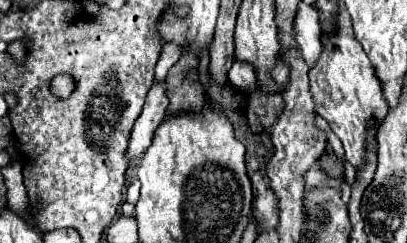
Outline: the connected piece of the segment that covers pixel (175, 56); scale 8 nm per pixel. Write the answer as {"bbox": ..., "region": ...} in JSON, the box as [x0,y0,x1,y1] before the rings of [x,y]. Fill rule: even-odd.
{"bbox":[155,44,181,82],"region":[[[169,44],[169,46],[163,48],[161,58],[159,58],[159,62],[157,62],[157,68],[155,68],[155,82],[161,82],[161,80],[165,82],[167,72],[169,72],[169,68],[179,60],[179,54],[181,54],[181,50],[179,50],[175,44]]]}

